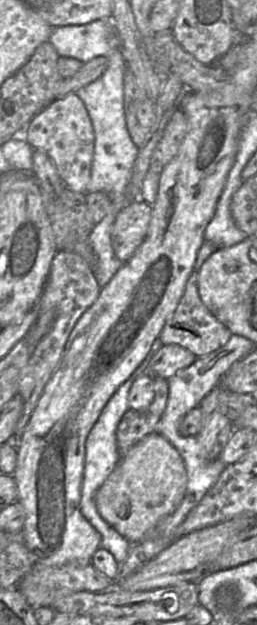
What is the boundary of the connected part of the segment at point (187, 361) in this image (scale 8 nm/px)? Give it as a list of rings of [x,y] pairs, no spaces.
[[[164,345],[152,357],[144,374],[148,374],[153,378],[168,379],[178,370],[190,366],[196,358],[192,352],[179,345]]]

